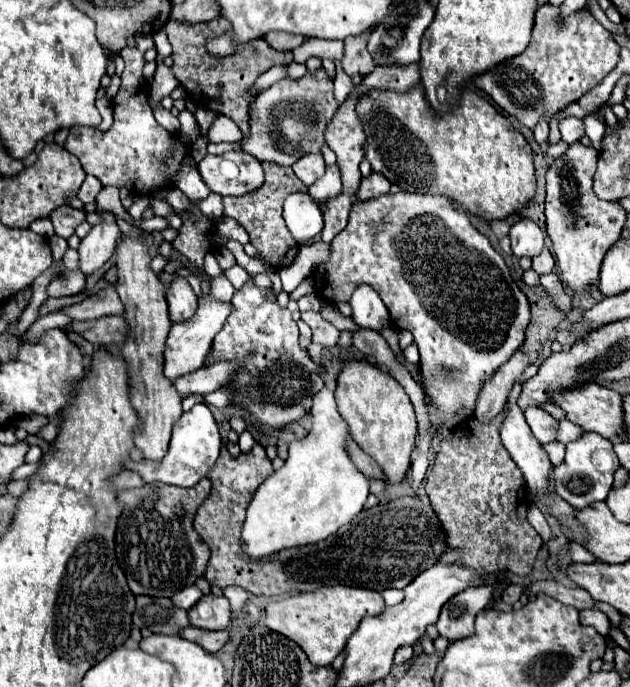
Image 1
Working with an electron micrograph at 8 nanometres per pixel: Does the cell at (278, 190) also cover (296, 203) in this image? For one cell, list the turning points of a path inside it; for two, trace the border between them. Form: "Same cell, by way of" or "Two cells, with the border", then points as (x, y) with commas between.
Two cells, with the border (300, 244), (296, 242), (286, 225), (286, 221), (284, 221), (283, 204), (286, 201), (286, 197), (290, 196), (290, 193), (306, 191)

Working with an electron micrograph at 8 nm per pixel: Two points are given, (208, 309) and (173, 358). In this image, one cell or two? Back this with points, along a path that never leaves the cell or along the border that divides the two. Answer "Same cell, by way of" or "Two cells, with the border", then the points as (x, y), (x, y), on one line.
Same cell, by way of (186, 351)

